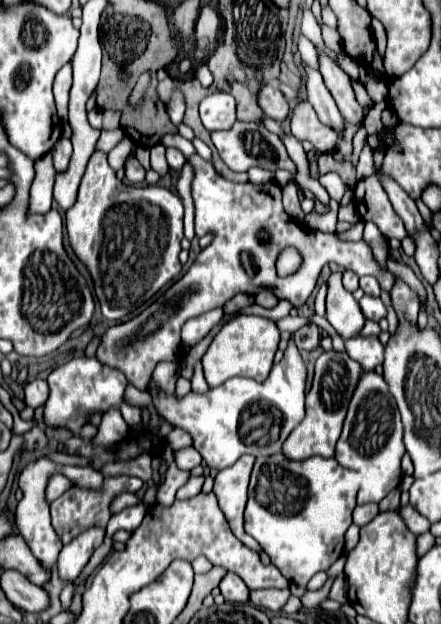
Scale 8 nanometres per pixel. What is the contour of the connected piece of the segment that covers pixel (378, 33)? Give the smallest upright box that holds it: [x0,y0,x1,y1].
[371,17,387,59]

